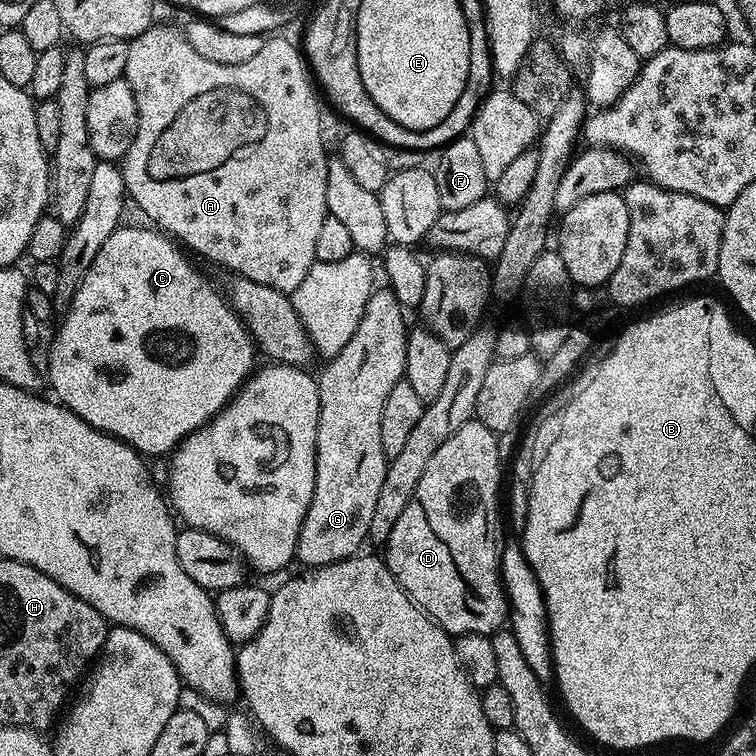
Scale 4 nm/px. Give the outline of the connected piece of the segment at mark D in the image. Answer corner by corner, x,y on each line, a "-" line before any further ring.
470,419
458,430
454,430
454,434
450,434
450,438
446,438
446,442
442,442
442,446
438,446
434,458
430,458
430,462
426,465
426,470
422,470
422,479
418,481
418,487
414,490
414,498
410,498
410,502
406,502
406,510
402,510
398,522
394,522
394,530
390,530
390,538
382,552
389,570
403,586
408,597
453,637
462,634
491,636
493,632
501,631
509,619
509,601
505,596
504,585
501,583
500,577
498,542
496,546
496,495
500,492
500,467
502,467
502,461
498,456
497,433
490,431
481,420

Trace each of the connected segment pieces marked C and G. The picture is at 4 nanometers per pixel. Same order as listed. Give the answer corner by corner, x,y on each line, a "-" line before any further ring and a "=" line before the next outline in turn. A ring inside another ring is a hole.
121,226
114,230
114,234
110,234
110,238
106,238
106,243
102,245
102,250
98,250
98,254
94,258
94,262
90,266
90,270
86,270
86,278
82,278
82,282
77,286
76,293
72,299
72,307
67,309
63,313
64,321
60,324
60,329
56,332
56,337
52,340
52,349
48,352
48,376
46,372
46,384
52,387
51,395
55,397
59,403
63,404
64,407
70,409
74,414
78,414
78,418
82,418
82,422
86,422
90,426
94,426
98,431
110,434
114,438
118,438
122,442
126,442
130,445
133,450
140,453
145,458
151,458
151,456
164,456
167,457
191,432
197,432
201,426
208,424
220,411
223,410
227,404
232,401
233,396
236,395
243,384
248,380
248,377
252,375
254,369
257,367
258,361
258,349
252,339
250,333
248,333
248,327
243,324
240,320
239,314
228,305
225,293
220,292
187,260
189,257
182,251
181,245
177,243
175,239
169,238
165,233
157,230
155,227
147,226
148,228
127,228
127,226
=
388,286
377,287
372,293
372,297
366,302
366,310
362,314
362,322
358,322
358,330
354,330
354,335
342,350
338,350
336,356
327,361
324,373
319,373
318,383
320,385
320,413
318,414
318,438
316,439
316,481
314,482
314,494
310,506
304,515
304,521
298,534
298,546
296,547
296,560
304,563
305,569
321,568
327,564
337,564
343,560
349,560
351,556
357,555
360,548
368,540
368,531
370,530
370,518
374,514
374,505
378,503
378,494
382,491
382,478
386,478
389,457
384,455
382,450
382,406
386,403
386,398
394,386
404,379
404,367
406,366
406,342
410,324
404,321
406,315
405,309
401,307
400,301
392,293

